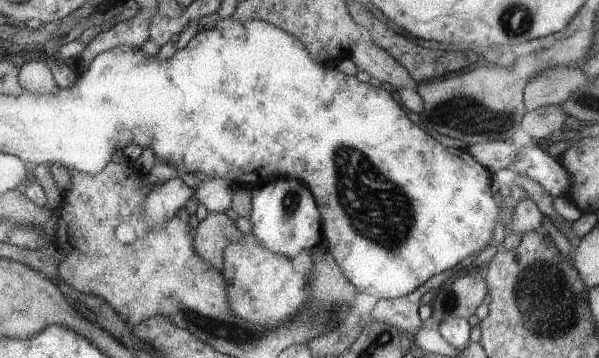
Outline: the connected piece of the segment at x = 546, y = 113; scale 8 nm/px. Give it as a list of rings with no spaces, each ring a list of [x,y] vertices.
[[[558,104],[526,110],[520,129],[525,131],[532,141],[549,138],[553,131],[561,128],[567,116],[568,113]]]

